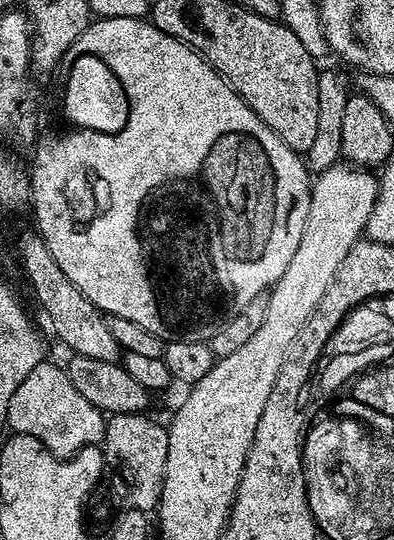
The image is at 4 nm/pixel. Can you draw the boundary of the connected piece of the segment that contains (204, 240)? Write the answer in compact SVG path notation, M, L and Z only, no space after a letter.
M114 16L94 19L83 30L83 34L75 38L68 55L73 58L95 55L99 58L122 83L129 99L130 116L126 125L117 133L101 133L74 127L69 130L71 132L65 132L62 136L49 136L41 145L36 145L38 148L33 156L33 168L31 164L31 209L33 208L33 216L37 219L36 231L41 233L43 242L47 242L51 258L59 262L59 270L63 270L63 274L67 274L67 278L75 282L77 289L106 316L131 318L131 322L143 326L143 330L151 330L151 334L166 342L208 342L256 296L272 288L283 270L287 270L287 262L291 262L291 257L299 246L299 238L303 238L303 226L307 222L311 174L306 168L306 161L288 148L245 105L243 98L239 98L239 94L225 81L225 77L212 68L196 50L181 40L171 38L171 34L163 34L163 30L156 28L148 19Z

